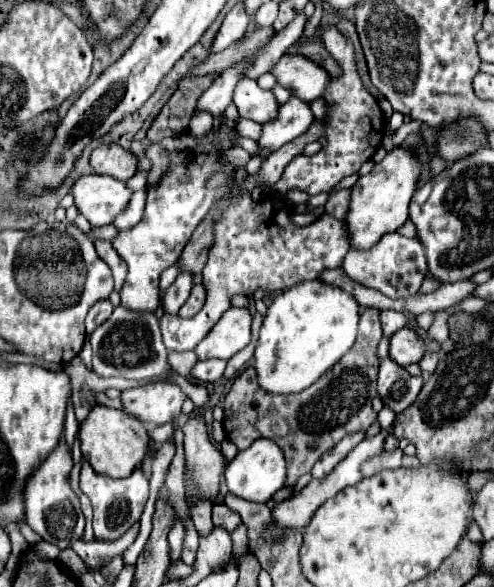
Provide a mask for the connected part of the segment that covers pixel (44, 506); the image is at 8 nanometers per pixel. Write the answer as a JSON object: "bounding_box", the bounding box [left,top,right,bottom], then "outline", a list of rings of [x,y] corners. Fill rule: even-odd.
{"bounding_box":[26,436,84,548],"outline":[[[62,436],[54,454],[50,454],[50,458],[46,458],[46,462],[42,462],[42,466],[30,474],[30,482],[26,482],[26,522],[36,534],[40,534],[46,542],[56,544],[58,548],[70,546],[76,540],[74,534],[84,532],[84,514],[80,510],[80,500],[70,486],[72,466],[72,454]]]}

